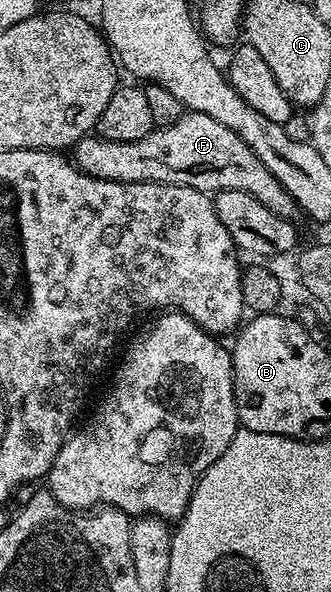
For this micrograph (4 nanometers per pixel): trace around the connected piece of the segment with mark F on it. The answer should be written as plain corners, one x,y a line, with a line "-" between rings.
186,111
172,125
155,127
136,141
108,141
91,133
74,144
72,162
78,170
108,181
171,183
207,193
243,191
256,197
260,205
268,205
268,209
280,217
293,220
296,215
294,199
288,189
268,173
264,161
260,161
232,129
204,113

